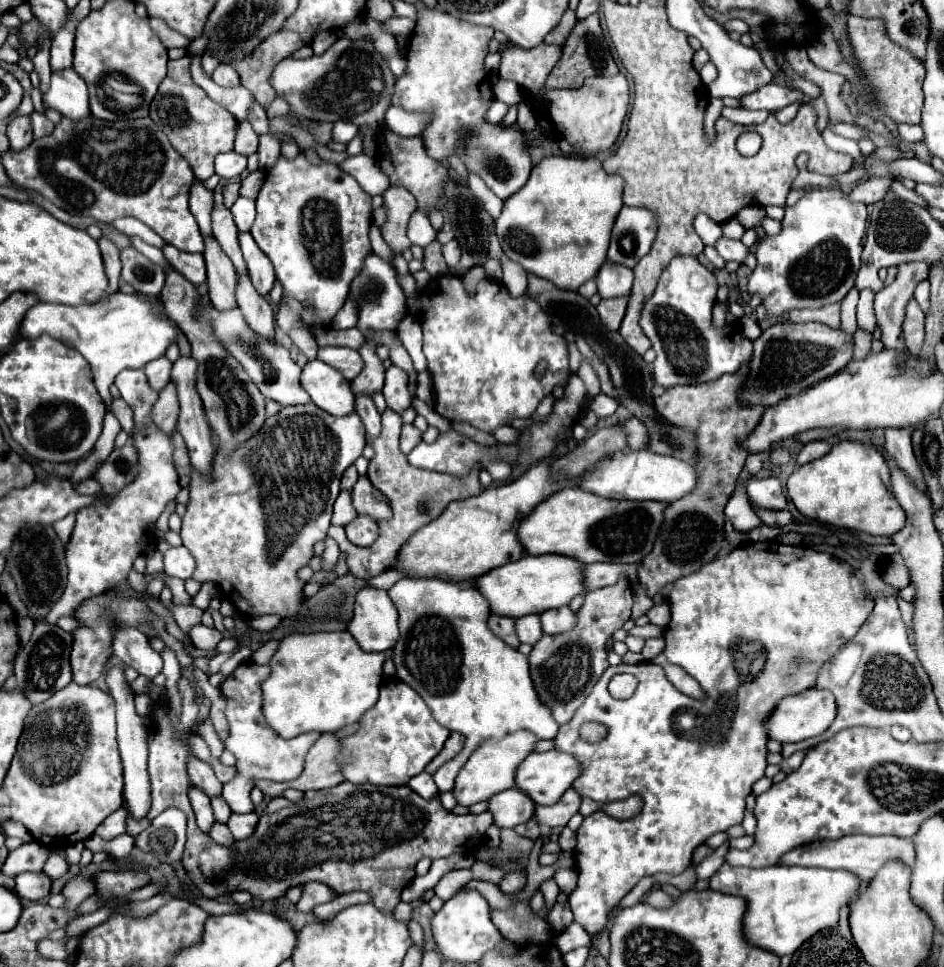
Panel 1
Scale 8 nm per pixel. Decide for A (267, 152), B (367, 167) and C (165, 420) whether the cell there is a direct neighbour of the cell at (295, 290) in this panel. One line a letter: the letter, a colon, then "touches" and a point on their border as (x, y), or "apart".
A: touches (273, 165)
B: touches (355, 180)
C: apart

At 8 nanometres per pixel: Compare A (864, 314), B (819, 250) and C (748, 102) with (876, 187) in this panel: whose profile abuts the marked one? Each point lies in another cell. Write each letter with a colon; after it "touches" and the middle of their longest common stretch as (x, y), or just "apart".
A: apart
B: touches (855, 201)
C: apart

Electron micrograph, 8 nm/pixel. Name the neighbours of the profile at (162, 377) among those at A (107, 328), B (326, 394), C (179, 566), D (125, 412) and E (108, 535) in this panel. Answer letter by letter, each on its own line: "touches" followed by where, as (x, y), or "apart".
A: touches (153, 359)
B: apart
C: apart
D: apart
E: touches (147, 382)

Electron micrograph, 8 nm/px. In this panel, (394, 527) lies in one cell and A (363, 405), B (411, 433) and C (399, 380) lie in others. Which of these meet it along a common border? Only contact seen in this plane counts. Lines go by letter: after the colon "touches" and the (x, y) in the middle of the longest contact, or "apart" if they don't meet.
A: touches (380, 429)
B: touches (398, 442)
C: touches (392, 410)

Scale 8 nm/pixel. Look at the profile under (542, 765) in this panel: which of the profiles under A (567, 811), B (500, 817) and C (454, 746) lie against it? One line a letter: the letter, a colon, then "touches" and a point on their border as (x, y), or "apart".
A: touches (557, 801)
B: touches (527, 794)
C: apart

